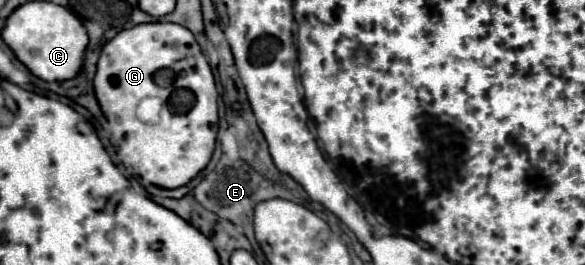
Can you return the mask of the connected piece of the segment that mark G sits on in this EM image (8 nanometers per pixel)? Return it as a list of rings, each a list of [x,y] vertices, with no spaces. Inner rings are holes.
[[[153,22],[121,30],[101,48],[93,88],[107,120],[109,112],[125,114],[117,116],[115,144],[125,162],[147,182],[161,188],[179,188],[209,164],[219,122],[219,94],[213,72],[195,36],[185,26]],[[177,90],[189,92],[189,114],[161,116],[161,122],[155,126],[143,124],[135,118],[135,108],[143,98],[159,96],[169,102]]]

